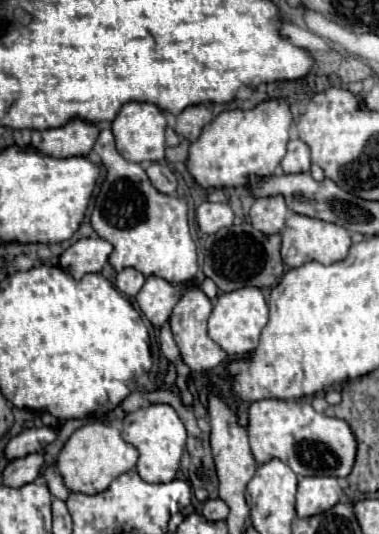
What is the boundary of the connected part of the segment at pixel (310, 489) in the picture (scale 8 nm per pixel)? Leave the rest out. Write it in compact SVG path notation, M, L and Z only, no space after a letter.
M300 477L296 493L298 517L318 515L334 507L342 497L342 487L336 477Z

